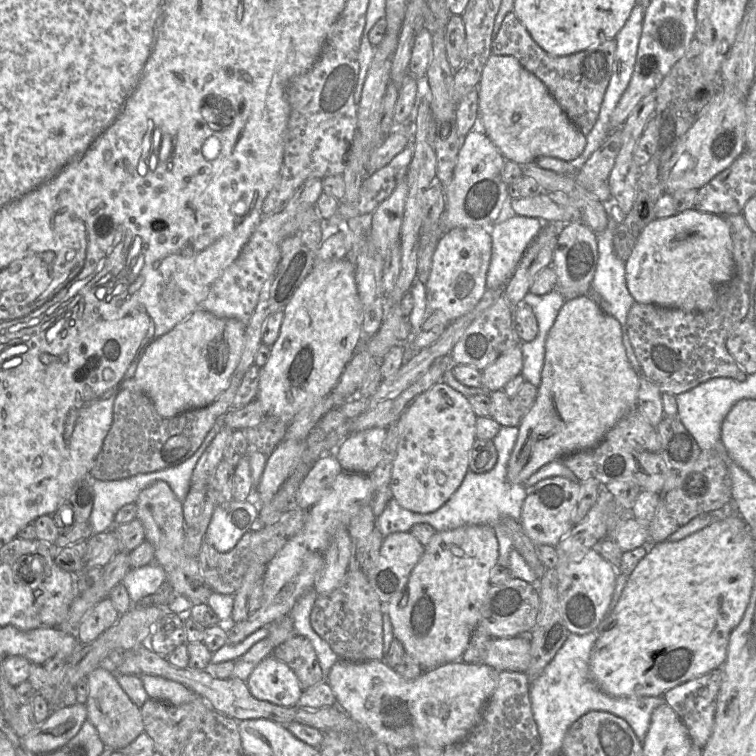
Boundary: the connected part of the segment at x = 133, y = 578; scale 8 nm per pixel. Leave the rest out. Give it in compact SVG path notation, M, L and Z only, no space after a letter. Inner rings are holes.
M155 562L130 569L122 580L133 605L137 604L144 597L156 593L165 582L166 573Z

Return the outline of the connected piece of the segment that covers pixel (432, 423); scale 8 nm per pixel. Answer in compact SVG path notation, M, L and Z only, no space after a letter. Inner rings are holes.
M443 382L409 405L397 422L399 443L390 481L393 498L401 507L420 514L432 513L456 492L469 471L476 419L468 398Z

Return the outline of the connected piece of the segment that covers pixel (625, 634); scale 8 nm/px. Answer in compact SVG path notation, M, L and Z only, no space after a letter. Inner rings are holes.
M731 512L716 518L703 529L678 541L652 544L638 563L622 592L620 600L609 616L609 625L596 640L590 659L590 671L594 683L605 693L621 696L663 696L665 692L684 682L702 676L716 668L722 668L727 655L730 635L741 622L749 604L755 578L755 537L748 524L737 513Z

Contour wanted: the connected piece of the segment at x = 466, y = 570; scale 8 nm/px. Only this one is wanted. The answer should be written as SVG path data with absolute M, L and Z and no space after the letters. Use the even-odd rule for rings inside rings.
M466 525L437 531L425 546L424 554L414 567L405 588L387 603L394 639L399 640L423 672L442 664L461 660L470 639L479 626L482 608L491 586L490 577L498 563L499 542L494 528L488 525Z

